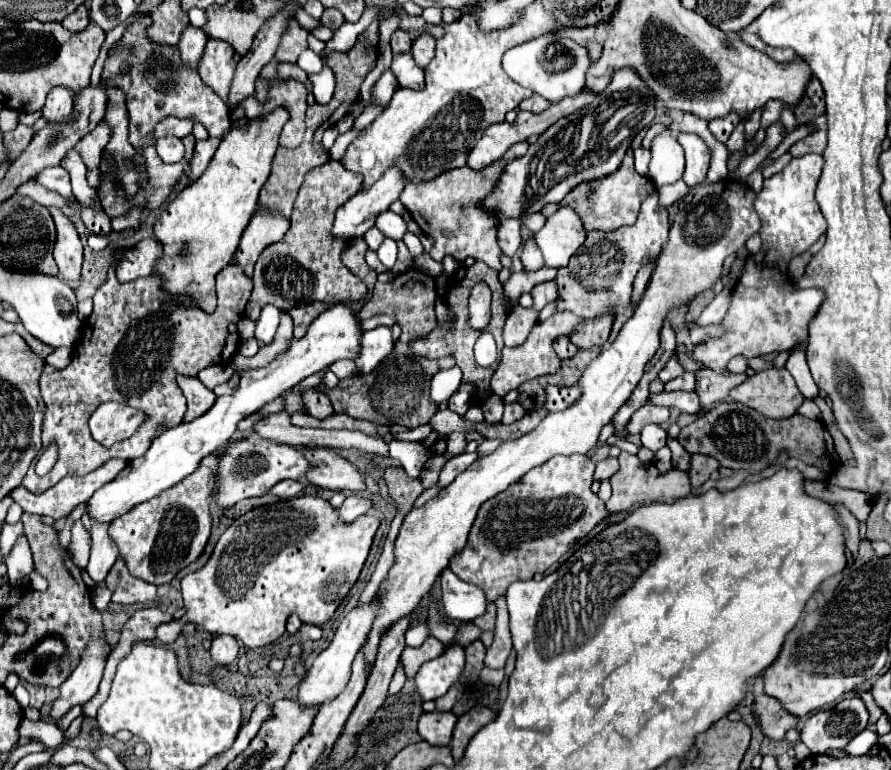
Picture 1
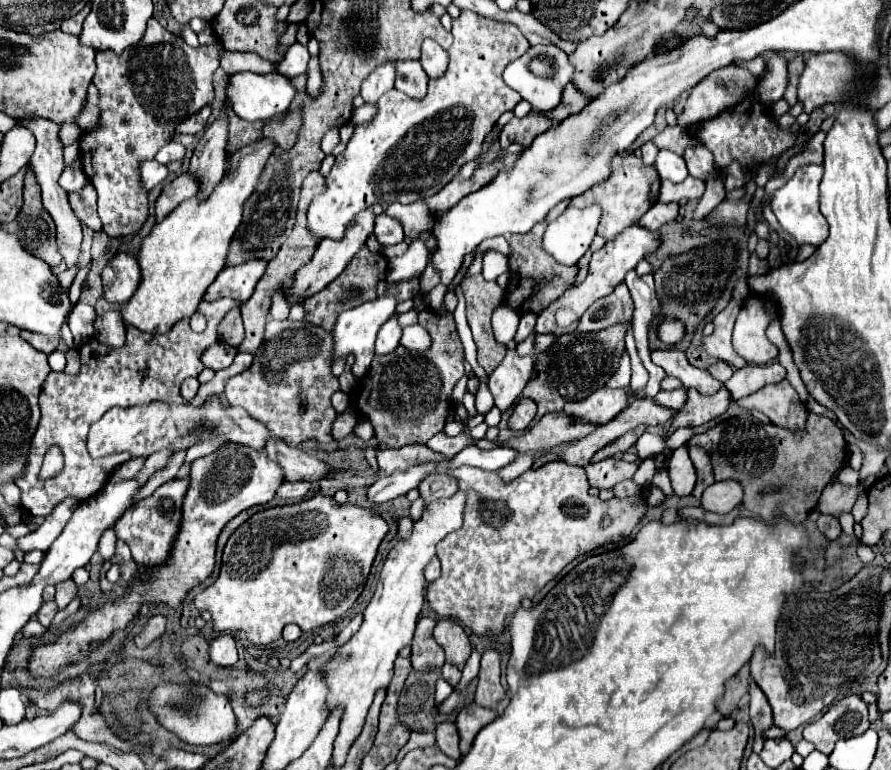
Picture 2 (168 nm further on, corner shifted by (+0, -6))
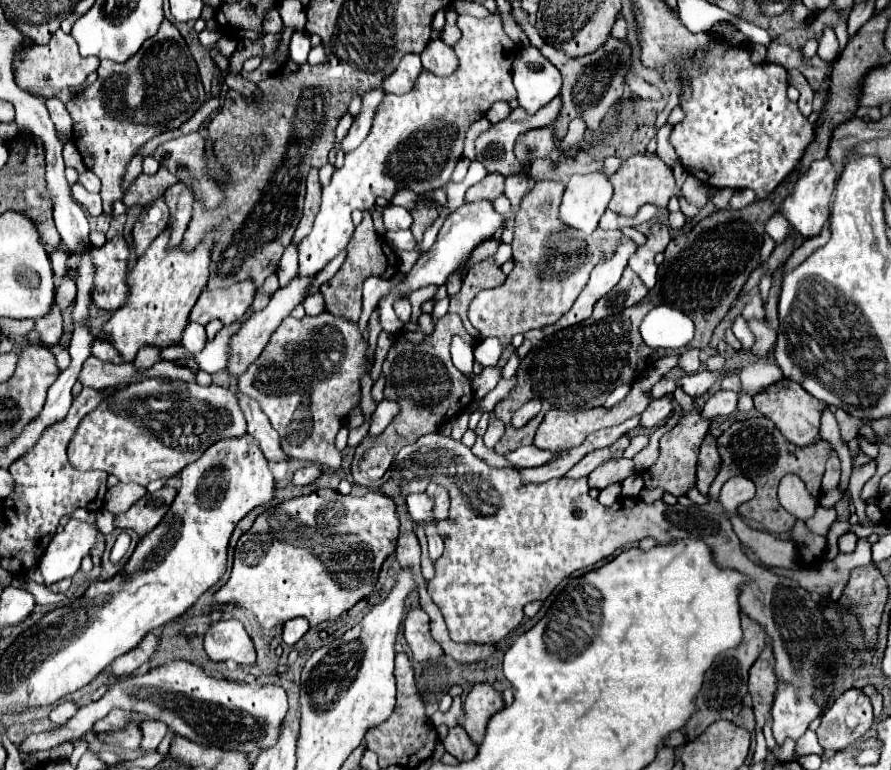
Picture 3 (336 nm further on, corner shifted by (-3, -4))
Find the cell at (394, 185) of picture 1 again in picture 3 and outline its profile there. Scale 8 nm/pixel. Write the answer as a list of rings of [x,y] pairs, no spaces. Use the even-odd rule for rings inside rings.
[[[313,275],[313,277],[295,277],[287,287],[281,287],[281,289],[277,289],[277,291],[273,293],[273,297],[271,297],[271,301],[269,301],[269,305],[267,305],[265,309],[251,313],[249,319],[241,323],[241,329],[231,337],[231,359],[229,359],[229,365],[227,365],[227,371],[229,371],[231,375],[235,375],[235,377],[241,375],[241,373],[249,367],[249,363],[253,363],[253,361],[259,357],[259,353],[261,353],[263,347],[267,345],[271,333],[281,325],[281,321],[283,321],[297,305],[301,305],[301,303],[305,301],[305,297],[309,295],[309,287],[311,287],[311,283],[315,281],[315,277],[317,277],[317,275]]]

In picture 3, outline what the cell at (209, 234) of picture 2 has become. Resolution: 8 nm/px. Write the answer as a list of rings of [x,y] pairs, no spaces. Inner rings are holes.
[[[167,227],[139,257],[137,265],[129,273],[127,303],[103,325],[103,331],[111,335],[111,345],[125,361],[133,361],[141,345],[169,347],[181,341],[183,329],[189,323],[189,313],[201,291],[207,287],[209,245],[213,245],[213,233],[209,233],[205,241],[199,241],[191,251],[185,251],[181,245],[169,249],[169,237],[171,233]]]

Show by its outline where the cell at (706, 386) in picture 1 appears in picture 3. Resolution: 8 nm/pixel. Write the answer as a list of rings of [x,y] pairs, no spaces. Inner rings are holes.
[[[675,389],[673,393],[675,401],[679,403],[681,407],[681,421],[679,425],[665,433],[659,441],[659,459],[655,461],[653,467],[649,467],[645,473],[647,473],[647,481],[645,487],[659,487],[667,493],[673,493],[675,497],[681,497],[685,495],[685,491],[689,487],[695,485],[695,465],[697,465],[697,453],[699,453],[699,445],[703,441],[703,437],[707,435],[709,427],[711,427],[711,421],[705,421],[705,417],[701,417],[701,409],[695,407],[695,401],[693,397],[689,397],[685,391],[681,389]]]

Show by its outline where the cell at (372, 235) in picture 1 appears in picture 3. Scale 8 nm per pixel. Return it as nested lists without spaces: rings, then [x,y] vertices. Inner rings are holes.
[[[389,205],[383,209],[383,223],[387,231],[403,231],[411,227],[411,213],[405,207]]]

